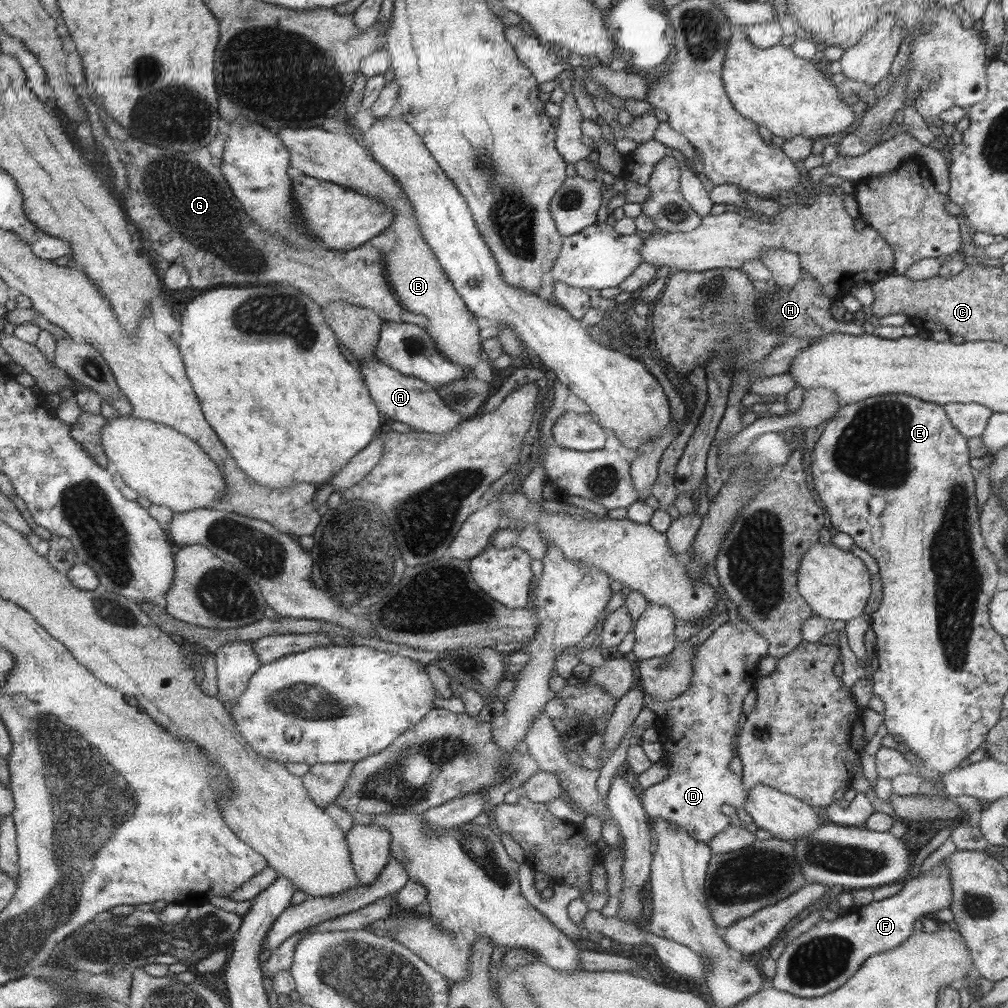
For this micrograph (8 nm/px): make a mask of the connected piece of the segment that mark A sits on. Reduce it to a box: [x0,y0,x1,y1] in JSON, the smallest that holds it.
[357,359,464,434]

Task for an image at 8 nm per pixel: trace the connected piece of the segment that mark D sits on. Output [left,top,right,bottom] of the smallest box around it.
[639,616,769,844]

